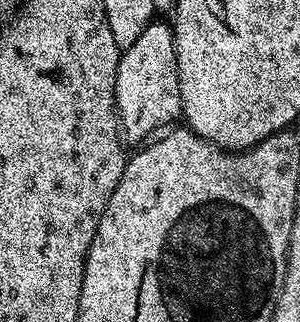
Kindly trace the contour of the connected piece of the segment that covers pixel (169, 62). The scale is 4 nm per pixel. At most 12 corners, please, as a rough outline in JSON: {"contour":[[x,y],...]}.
{"contour":[[150,22],[115,76],[119,130],[144,143],[182,117],[175,40]]}

